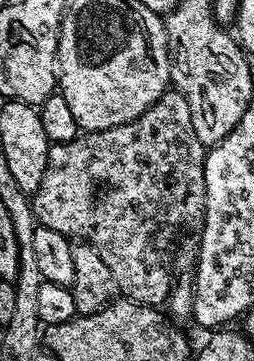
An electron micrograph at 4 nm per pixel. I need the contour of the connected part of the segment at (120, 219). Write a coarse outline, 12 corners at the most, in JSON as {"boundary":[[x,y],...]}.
{"boundary":[[188,98],[51,144],[39,225],[92,244],[117,291],[170,299],[206,219]]}

